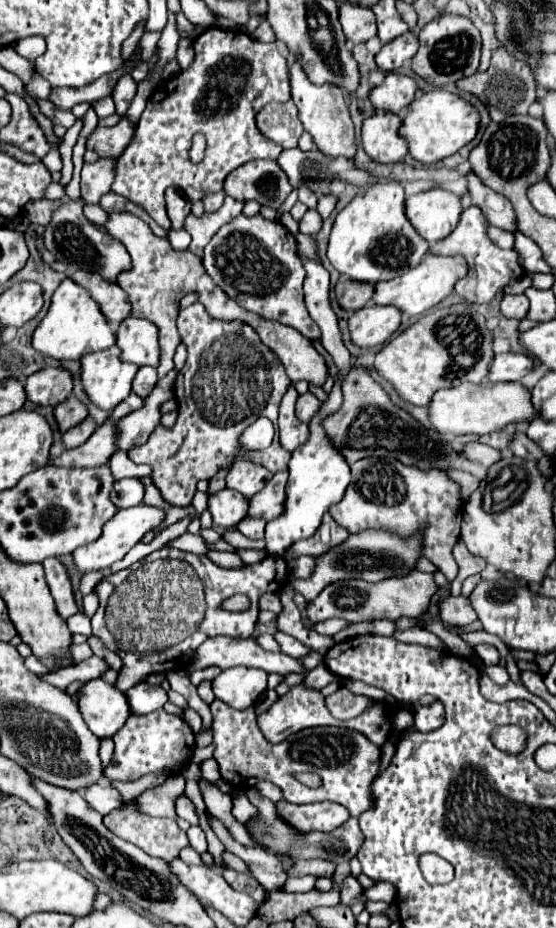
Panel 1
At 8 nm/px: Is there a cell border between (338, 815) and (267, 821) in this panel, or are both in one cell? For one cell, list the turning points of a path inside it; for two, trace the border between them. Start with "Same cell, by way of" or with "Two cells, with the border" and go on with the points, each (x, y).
Two cells, with the border (275, 803), (278, 818), (281, 818), (288, 826), (294, 827), (299, 833), (304, 834), (315, 831), (331, 832), (345, 824), (351, 817)

